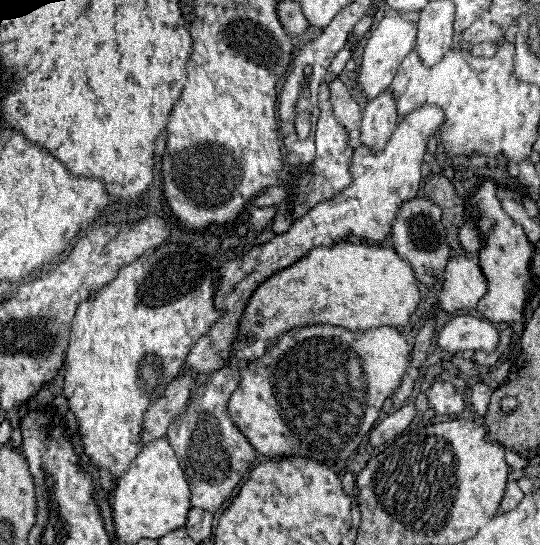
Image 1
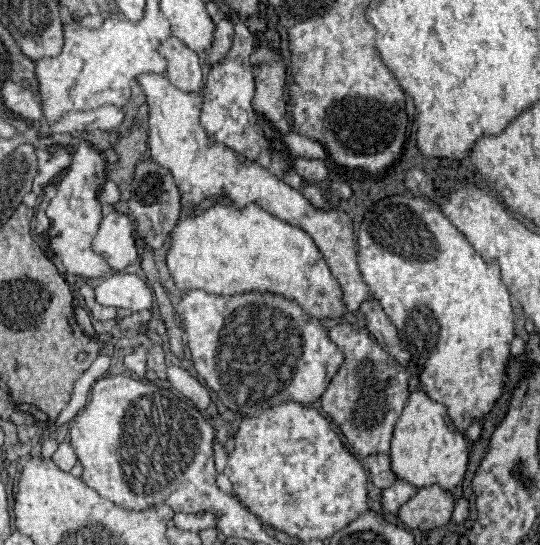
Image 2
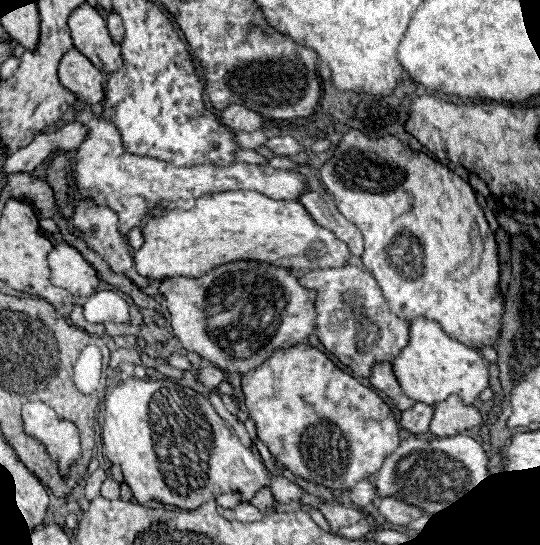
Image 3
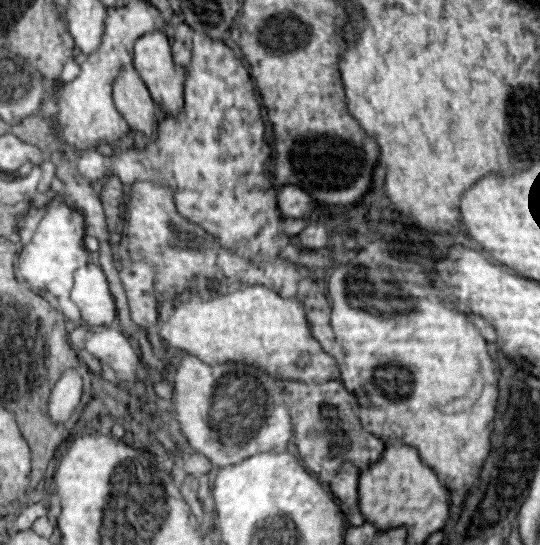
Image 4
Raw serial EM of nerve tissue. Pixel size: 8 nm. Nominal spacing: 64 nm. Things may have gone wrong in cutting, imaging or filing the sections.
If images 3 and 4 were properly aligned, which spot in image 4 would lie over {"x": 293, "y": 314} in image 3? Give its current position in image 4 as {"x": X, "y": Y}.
{"x": 278, "y": 420}

